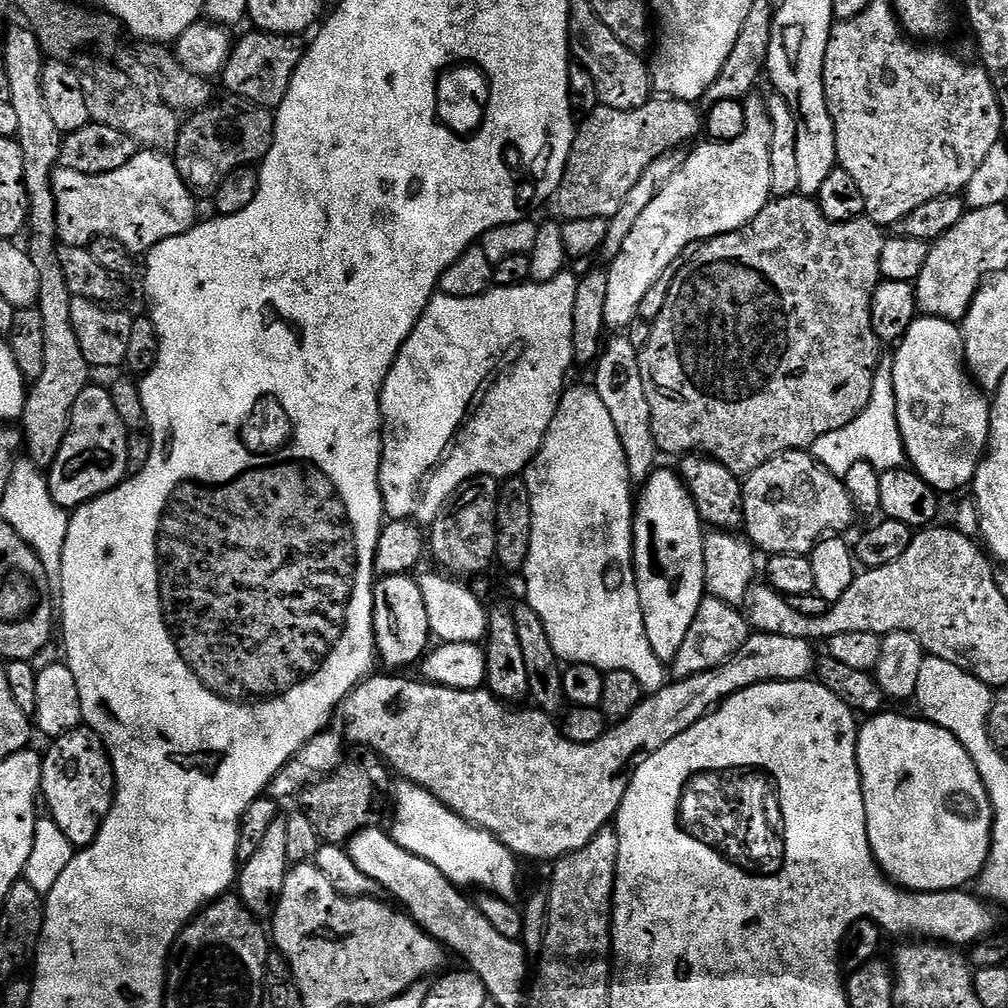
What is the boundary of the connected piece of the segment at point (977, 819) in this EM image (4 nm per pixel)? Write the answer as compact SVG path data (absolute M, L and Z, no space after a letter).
M877 714L865 719L859 725L856 737L856 761L860 771L862 782L862 794L866 802L866 826L868 827L868 841L872 847L872 857L880 866L880 871L887 879L895 882L899 887L913 892L951 892L963 889L971 885L979 877L988 860L988 851L992 845L992 803L988 797L986 786L962 742L950 734L950 730L942 730L929 720L915 718L911 720L908 716L888 716L889 714Z

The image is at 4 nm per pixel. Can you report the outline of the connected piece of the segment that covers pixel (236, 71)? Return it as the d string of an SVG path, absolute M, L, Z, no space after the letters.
M248 30L244 37L235 41L230 58L222 73L222 81L233 97L261 104L275 110L280 107L290 90L290 82L298 70L306 51L300 36L277 36L270 32Z

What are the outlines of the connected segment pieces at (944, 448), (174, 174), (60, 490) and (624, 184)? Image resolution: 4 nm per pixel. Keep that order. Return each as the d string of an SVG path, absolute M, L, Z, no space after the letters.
M921 315L912 323L910 330L906 330L896 350L892 360L892 377L898 426L907 463L937 493L967 489L976 479L976 467L986 455L992 410L989 397L981 391L966 367L963 331L953 321Z
M137 151L136 156L130 158L126 166L122 166L122 170L97 176L78 174L78 170L57 167L52 173L52 189L56 203L58 240L61 245L69 248L87 248L100 236L113 236L126 245L129 252L146 254L154 246L166 242L166 238L186 234L198 223L195 200L197 197L182 178L182 174L178 174L175 159L163 152Z
M89 386L78 394L62 450L47 469L48 489L58 506L75 510L116 488L128 476L126 450L130 429L118 418L114 398L107 387Z
M649 98L638 110L614 110L598 106L579 121L572 137L570 158L566 162L566 170L562 174L562 182L558 189L560 212L565 221L581 220L582 218L602 218L608 220L626 202L626 194L642 178L642 170L650 166L656 158L662 158L667 152L675 152L685 147L687 140L695 141L696 135L702 132L702 112L690 101L671 98Z

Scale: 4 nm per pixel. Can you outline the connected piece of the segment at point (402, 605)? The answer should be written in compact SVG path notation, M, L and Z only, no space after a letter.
M411 575L386 576L377 579L376 605L372 629L376 635L376 651L385 669L404 670L407 664L421 659L429 651L430 629L426 618L426 602L419 583Z

